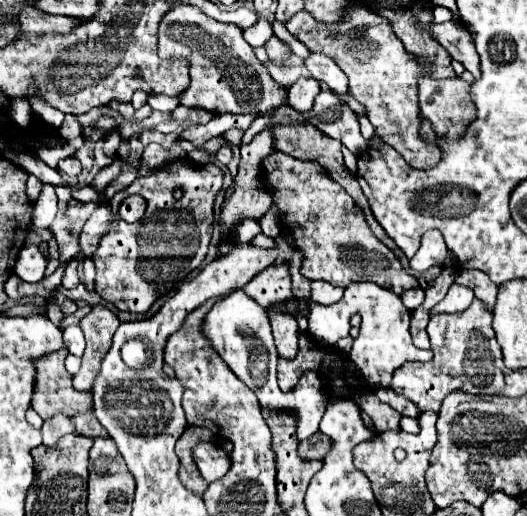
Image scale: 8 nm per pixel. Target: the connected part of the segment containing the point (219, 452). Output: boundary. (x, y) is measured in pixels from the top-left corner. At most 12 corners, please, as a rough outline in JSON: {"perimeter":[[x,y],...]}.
{"perimeter":[[216,444],[194,448],[200,474],[208,482],[230,468],[228,452]]}

